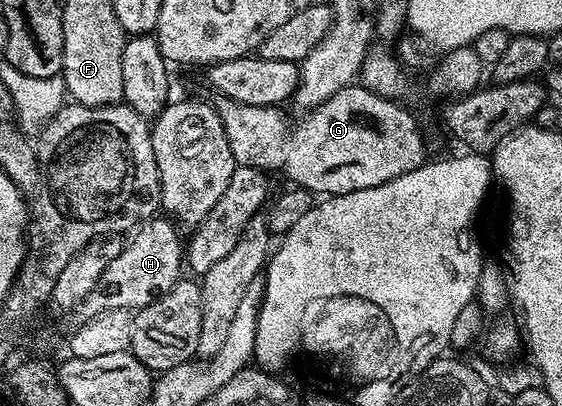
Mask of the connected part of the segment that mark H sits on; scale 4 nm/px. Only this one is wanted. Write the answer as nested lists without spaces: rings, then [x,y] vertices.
[[[145,219],[131,233],[132,241],[113,260],[111,257],[105,263],[96,288],[79,305],[81,317],[96,316],[99,312],[115,308],[139,310],[157,300],[163,292],[169,292],[182,279],[182,240],[180,244],[179,238],[172,233],[174,224],[171,219],[160,219]]]

